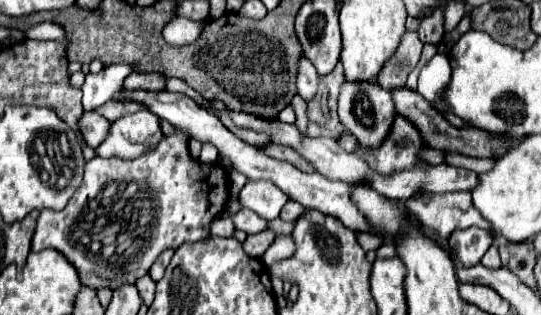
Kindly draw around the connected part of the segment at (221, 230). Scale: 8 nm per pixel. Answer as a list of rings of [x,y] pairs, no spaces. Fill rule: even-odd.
[[[227,206],[221,215],[212,222],[210,231],[213,235],[220,237],[232,237],[234,233],[234,224],[232,223],[229,214],[227,214]]]

